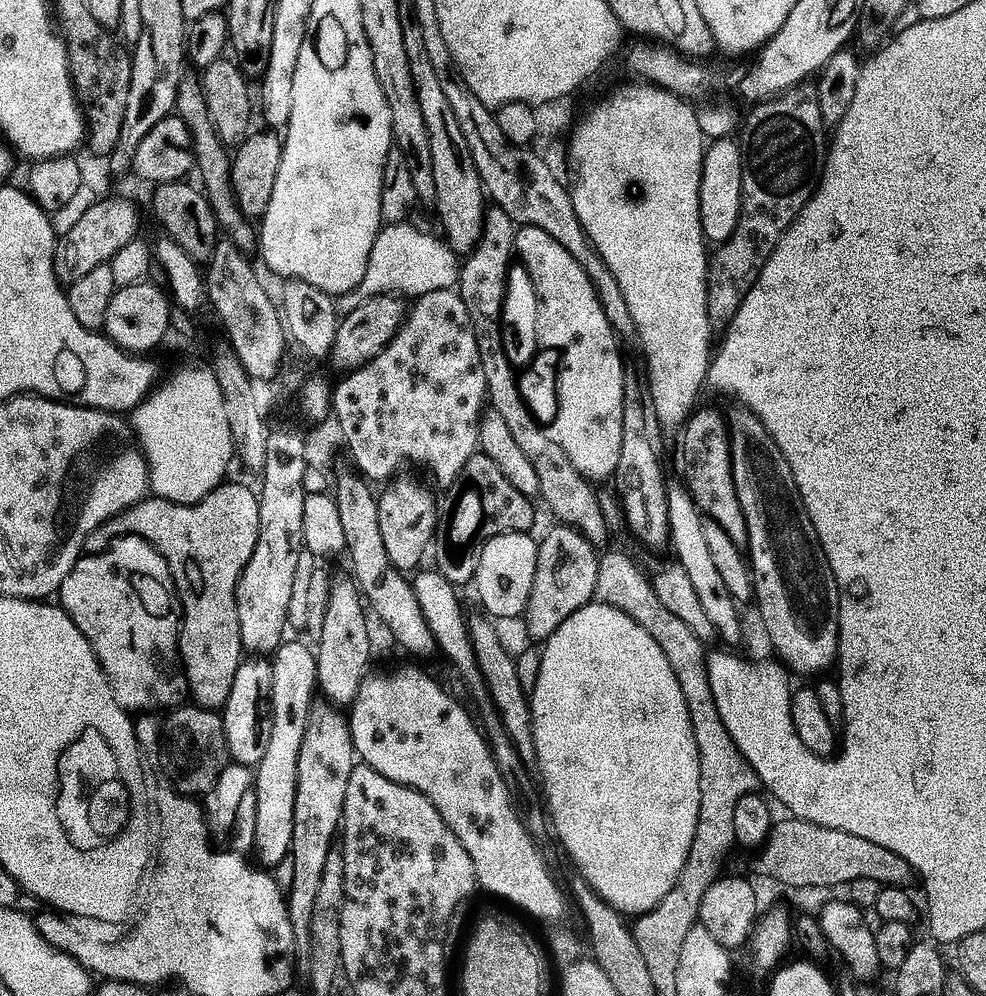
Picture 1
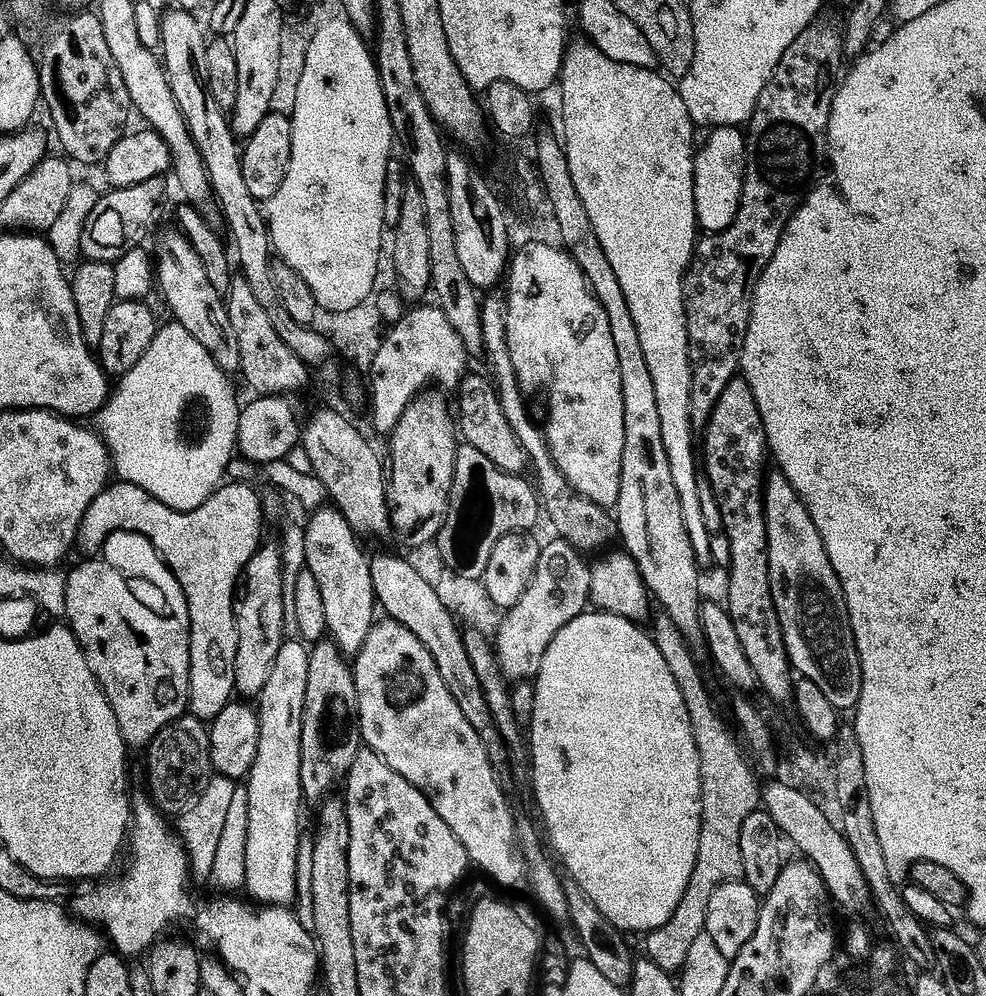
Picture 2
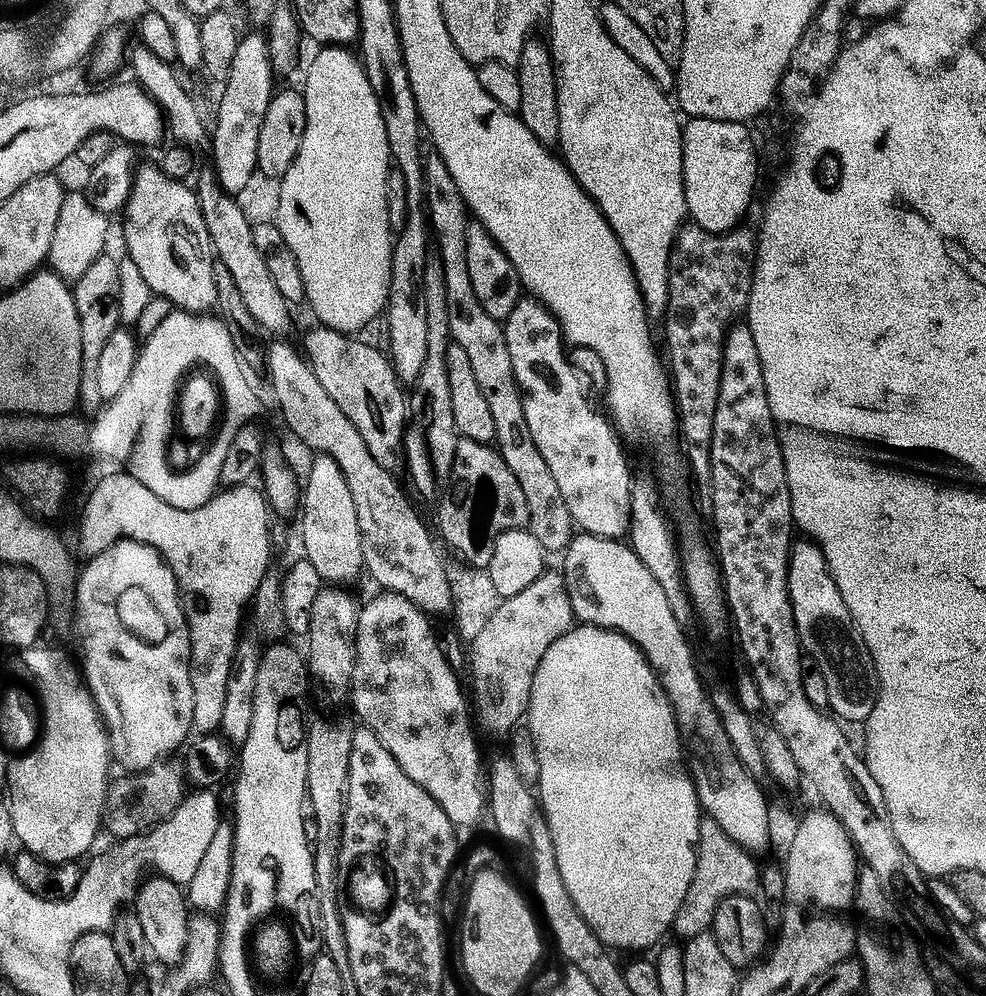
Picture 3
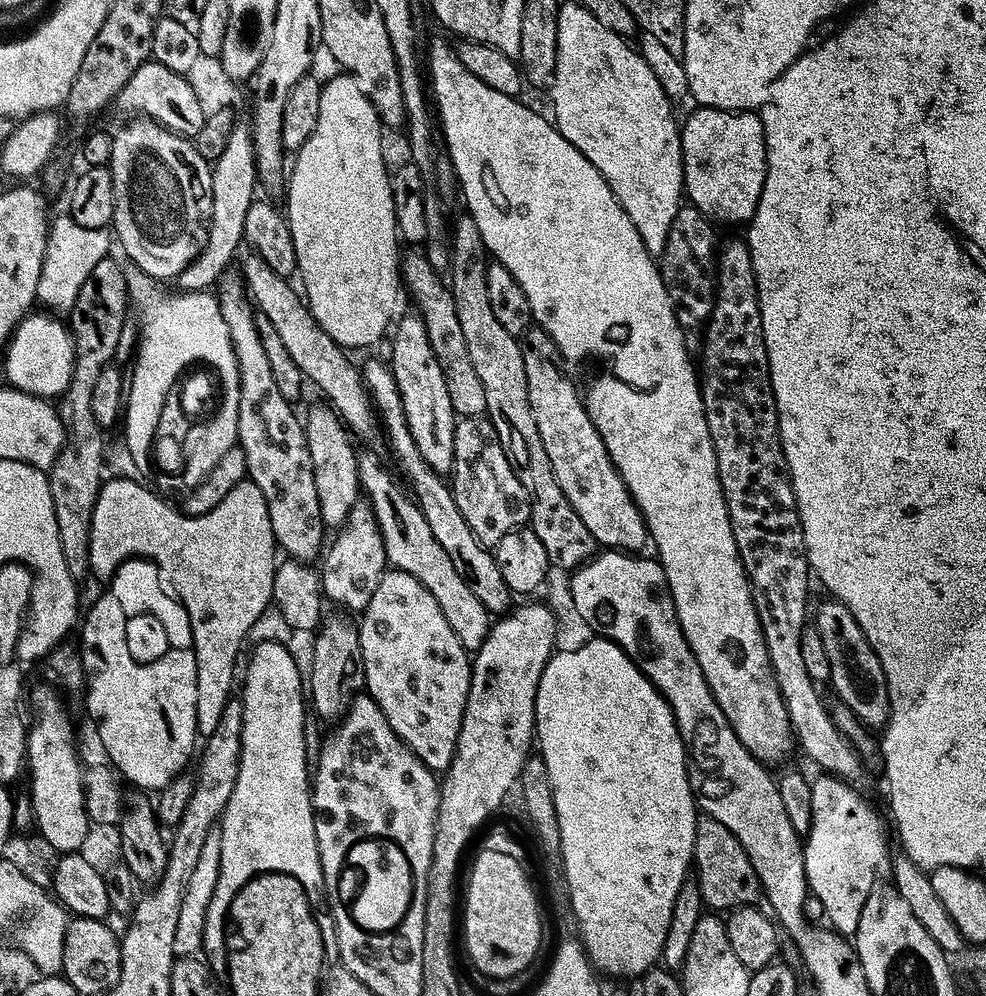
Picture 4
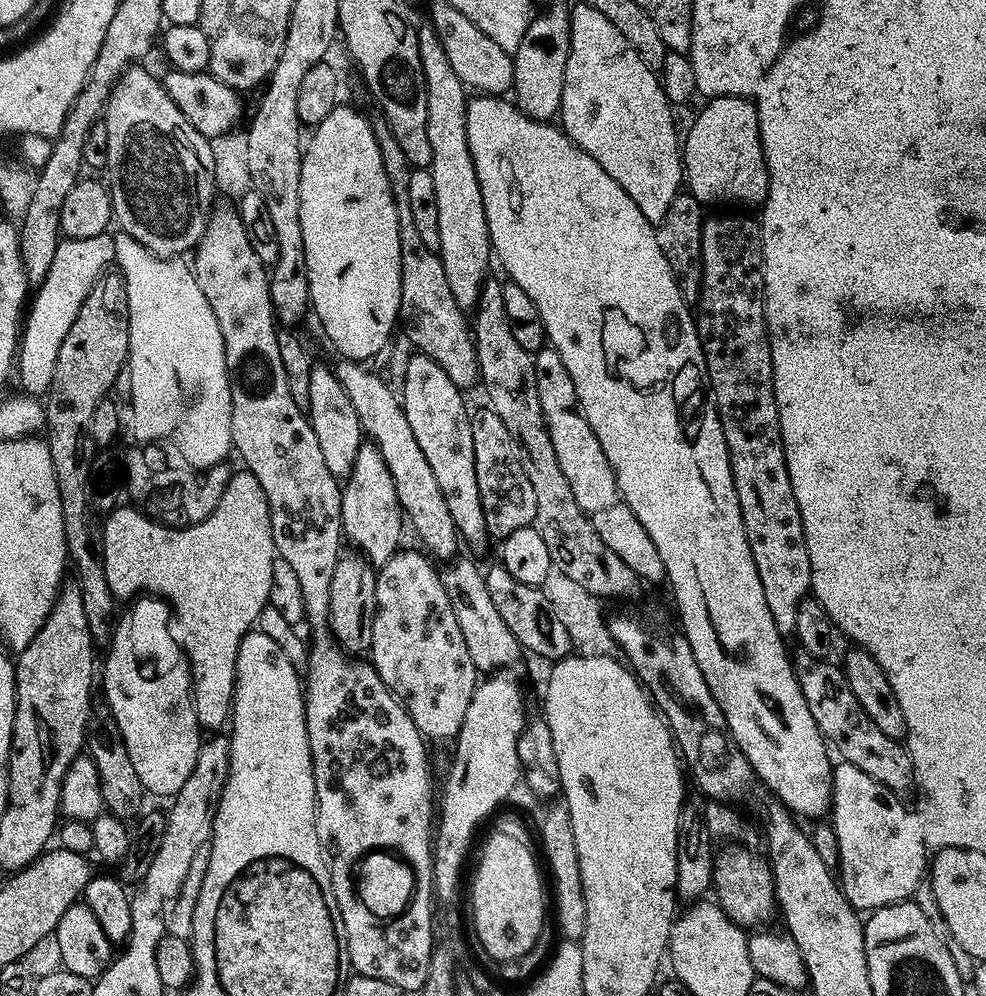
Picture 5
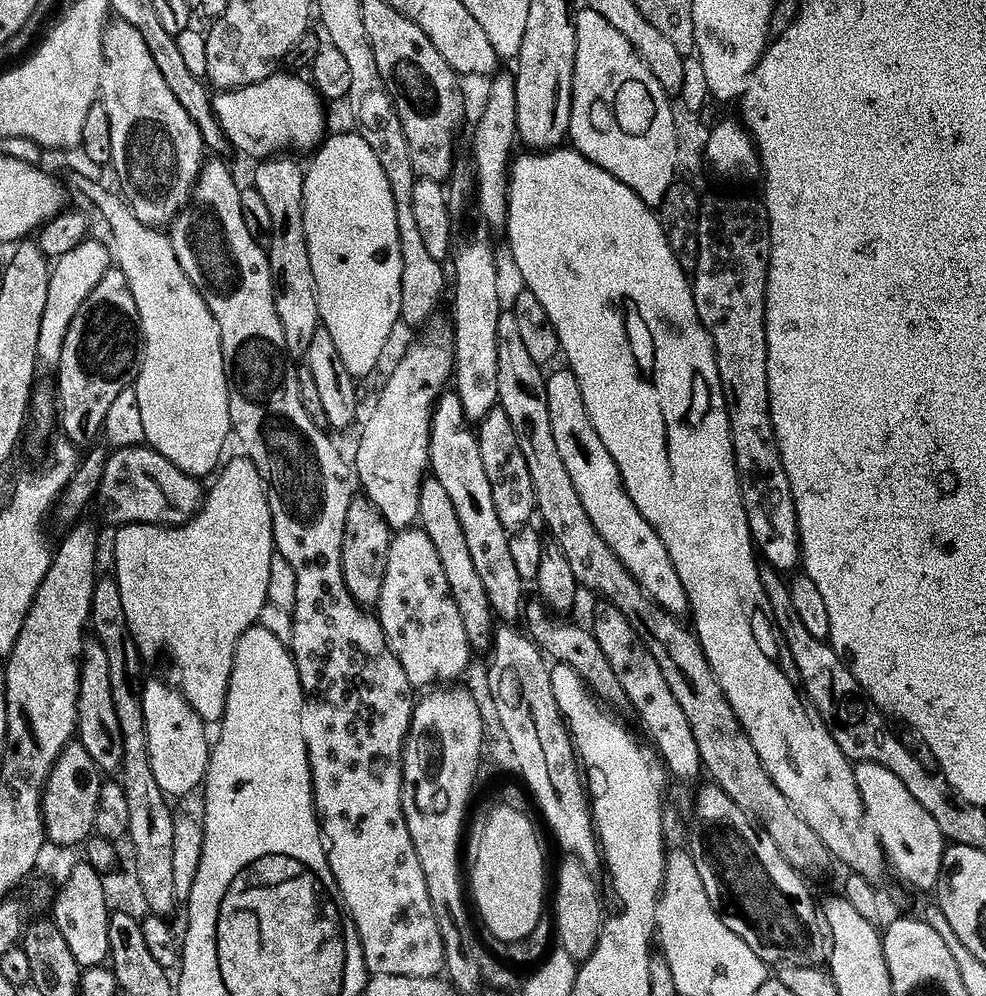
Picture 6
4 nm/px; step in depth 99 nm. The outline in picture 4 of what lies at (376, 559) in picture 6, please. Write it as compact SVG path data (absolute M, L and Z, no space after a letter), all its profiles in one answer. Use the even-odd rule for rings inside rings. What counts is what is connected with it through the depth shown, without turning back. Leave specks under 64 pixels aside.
M351 615L332 616L323 621L312 652L312 680L310 676L310 704L324 720L339 722L350 710L350 706L366 688L364 655L360 645L360 630Z

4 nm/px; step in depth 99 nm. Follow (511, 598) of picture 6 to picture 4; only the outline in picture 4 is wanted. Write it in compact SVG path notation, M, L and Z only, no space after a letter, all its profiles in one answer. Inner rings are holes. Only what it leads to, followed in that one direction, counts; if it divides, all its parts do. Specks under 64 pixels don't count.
M423 319L404 320L392 344L390 367L402 398L406 422L422 458L435 472L451 469L456 451L456 425L458 417L450 402L450 390L442 374L442 366L430 346L430 334Z

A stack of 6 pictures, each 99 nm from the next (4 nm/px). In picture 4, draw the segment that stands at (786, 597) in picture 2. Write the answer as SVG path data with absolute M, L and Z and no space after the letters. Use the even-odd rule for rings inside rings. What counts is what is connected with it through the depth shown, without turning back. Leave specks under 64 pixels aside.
M829 599L829 604L824 604L814 612L814 627L820 632L825 650L830 658L830 670L832 678L830 688L837 692L841 703L860 720L860 723L872 730L883 730L888 726L888 719L892 716L892 703L890 702L890 690L886 670L862 626L850 614L850 610L839 600Z

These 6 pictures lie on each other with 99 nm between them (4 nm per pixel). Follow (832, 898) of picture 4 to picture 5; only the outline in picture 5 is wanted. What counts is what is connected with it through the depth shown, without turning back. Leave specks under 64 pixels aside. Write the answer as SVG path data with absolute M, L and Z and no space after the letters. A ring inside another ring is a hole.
M839 763L833 771L833 811L832 825L839 842L840 885L845 900L858 912L873 912L892 904L907 903L919 888L923 878L925 881L929 859L927 844L924 843L923 827L914 824L903 801L875 782L868 774L856 766Z

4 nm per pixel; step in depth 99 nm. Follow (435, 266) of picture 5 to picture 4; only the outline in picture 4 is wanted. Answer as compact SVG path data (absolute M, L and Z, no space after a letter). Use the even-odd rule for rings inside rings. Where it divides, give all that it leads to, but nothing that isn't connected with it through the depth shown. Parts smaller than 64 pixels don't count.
M423 255L413 260L405 259L402 264L402 280L406 290L416 296L420 303L419 315L426 330L430 334L430 346L442 366L442 374L446 378L446 386L450 390L450 402L454 406L457 417L480 418L487 413L486 390L482 390L482 378L478 378L478 370L474 370L474 362L470 362L470 350L466 346L466 338L462 334L462 322L458 322L455 295L443 284L441 273L431 267Z

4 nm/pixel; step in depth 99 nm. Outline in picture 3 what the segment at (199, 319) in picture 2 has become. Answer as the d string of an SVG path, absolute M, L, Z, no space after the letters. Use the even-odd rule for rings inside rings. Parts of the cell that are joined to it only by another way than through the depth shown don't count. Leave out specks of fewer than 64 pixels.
M141 167L132 184L128 207L122 213L124 244L128 247L127 257L138 265L153 295L170 299L181 311L207 315L217 309L217 290L214 282L217 260L212 235L202 214L200 197L193 189L191 192L188 186L187 183L180 183L164 175L159 167Z

